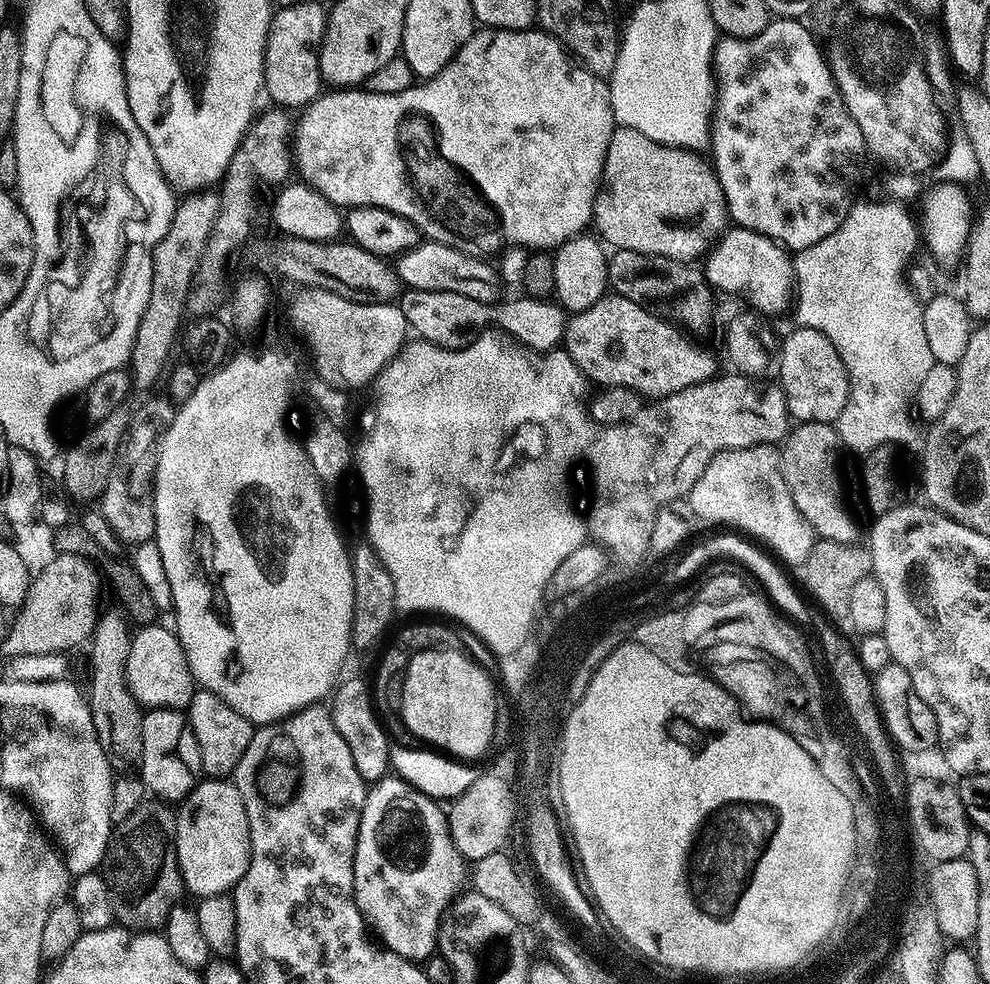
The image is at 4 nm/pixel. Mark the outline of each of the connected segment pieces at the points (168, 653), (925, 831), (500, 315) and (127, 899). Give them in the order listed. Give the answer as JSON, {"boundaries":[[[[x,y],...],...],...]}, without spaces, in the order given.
{"boundaries":[[[[163,623],[143,625],[133,635],[130,654],[124,669],[130,694],[145,709],[175,708],[187,709],[194,698],[198,685],[190,670],[190,662],[186,662],[186,654],[182,650],[182,642],[176,637],[171,627],[163,628]]],[[[924,776],[906,788],[906,819],[911,839],[929,856],[929,861],[958,860],[967,857],[968,843],[974,829],[968,823],[966,810],[962,810],[962,798],[958,798],[958,787],[943,784]]],[[[408,288],[401,291],[398,303],[409,329],[415,335],[417,332],[421,341],[435,344],[437,348],[465,348],[489,325],[502,330],[505,336],[536,354],[553,351],[564,339],[566,313],[559,303],[548,298],[520,294],[517,300],[508,300],[505,304],[483,304],[474,298],[466,298],[466,294],[453,294],[450,290]]],[[[151,802],[140,804],[138,810],[134,810],[134,814],[130,814],[113,827],[112,837],[108,839],[102,865],[102,875],[114,902],[116,920],[133,933],[156,932],[163,929],[170,910],[175,904],[181,903],[183,896],[180,895],[185,895],[186,892],[174,843],[176,839],[176,812],[173,809],[168,809],[171,807],[167,803],[152,803],[156,804],[151,804]]]]}

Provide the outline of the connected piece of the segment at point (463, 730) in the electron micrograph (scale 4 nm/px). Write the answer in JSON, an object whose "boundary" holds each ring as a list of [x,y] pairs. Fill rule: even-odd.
{"boundary":[[[431,648],[428,652],[419,652],[414,654],[406,670],[399,719],[404,720],[405,726],[418,739],[425,740],[425,745],[436,750],[443,749],[453,757],[472,762],[482,756],[479,751],[482,742],[486,742],[487,735],[493,733],[492,692],[488,692],[493,682],[493,677],[488,672],[480,676],[478,669],[472,668],[469,660],[462,659],[462,654],[447,652],[445,648]]]}

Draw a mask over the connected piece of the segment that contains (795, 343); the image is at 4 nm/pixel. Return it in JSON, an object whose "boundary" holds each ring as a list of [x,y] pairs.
{"boundary":[[[793,327],[788,337],[783,337],[778,348],[780,377],[778,383],[784,391],[788,415],[793,421],[806,424],[835,425],[836,419],[848,401],[850,382],[848,371],[838,354],[836,344],[813,328]]]}

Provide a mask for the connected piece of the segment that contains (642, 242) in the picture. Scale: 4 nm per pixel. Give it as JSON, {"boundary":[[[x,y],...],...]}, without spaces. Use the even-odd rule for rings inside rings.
{"boundary":[[[617,126],[606,150],[596,201],[592,204],[592,224],[597,228],[599,239],[613,249],[625,248],[647,256],[665,256],[685,262],[695,261],[695,256],[701,257],[710,243],[725,231],[730,217],[720,180],[700,158],[687,149],[668,148],[654,142],[646,138],[646,134],[638,134],[638,130]]]}

